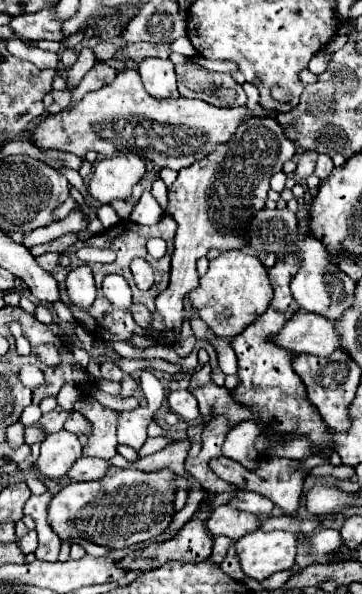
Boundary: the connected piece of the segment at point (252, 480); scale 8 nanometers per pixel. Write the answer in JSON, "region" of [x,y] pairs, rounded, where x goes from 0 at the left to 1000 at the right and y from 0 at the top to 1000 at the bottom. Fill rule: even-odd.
{"region":[[[599,766],[594,773],[583,773],[583,793],[594,793],[594,800],[605,800],[605,806],[649,816],[655,823],[677,823],[677,827],[704,827],[715,833],[743,837],[765,854],[782,857],[787,867],[815,870],[820,867],[820,854],[826,854],[826,840],[831,840],[831,816],[843,810],[843,803],[854,800],[854,793],[887,779],[903,779],[909,773],[892,766],[870,766],[859,773],[843,776],[809,776],[809,773],[782,773],[782,769],[738,769],[715,779],[710,790],[688,793],[677,790],[666,779],[627,773],[616,766]]]}

